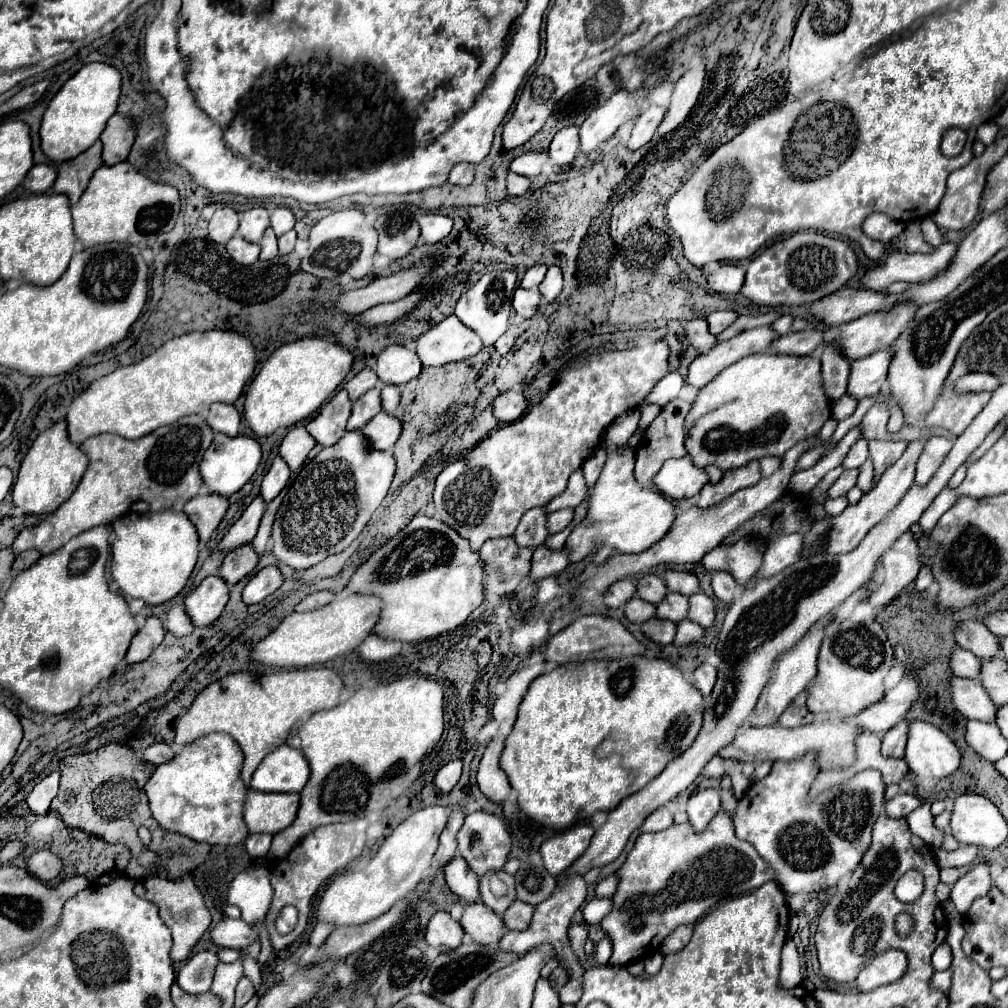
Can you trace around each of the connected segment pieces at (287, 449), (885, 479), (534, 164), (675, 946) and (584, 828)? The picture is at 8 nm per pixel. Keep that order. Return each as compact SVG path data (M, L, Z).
M296 426L282 440L280 456L290 466L290 470L296 470L304 464L308 452L314 448L314 444L316 444L316 440L308 434L308 430L304 426Z
M920 440L920 442L910 442L908 448L906 448L906 452L902 454L902 458L896 460L896 462L882 474L882 478L878 480L876 488L874 488L874 482L872 482L872 480L874 480L872 462L866 460L866 462L860 466L860 476L858 476L856 486L858 486L862 492L866 492L866 494L860 498L858 504L852 504L852 506L848 506L842 514L832 516L832 528L830 528L828 536L826 536L826 554L848 554L848 552L852 552L852 550L862 542L862 538L870 532L870 528L872 528L874 524L878 524L878 522L902 500L902 496L906 494L906 490L914 484L914 466L916 466L916 460L918 460L918 456L920 456L920 452L922 452L922 446L924 446L924 440Z
M526 152L526 154L522 154L522 156L518 156L518 158L512 160L510 172L526 176L526 178L534 178L534 176L540 174L542 164L546 160L548 160L546 152Z
M680 926L680 928L676 928L676 930L662 942L660 954L662 954L662 956L668 956L668 954L680 952L680 950L688 944L688 940L690 940L690 936L692 936L692 930L694 930L694 926Z
M582 822L544 840L540 846L540 854L548 874L558 876L562 870L566 870L578 856L584 854L592 836L594 836L594 828Z

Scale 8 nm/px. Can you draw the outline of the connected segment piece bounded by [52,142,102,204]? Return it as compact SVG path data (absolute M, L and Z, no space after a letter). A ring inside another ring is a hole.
M96 142L92 148L88 148L86 152L76 156L74 160L62 162L58 166L58 178L52 186L52 190L68 196L70 204L76 204L78 198L82 196L82 192L86 190L92 174L102 166L100 152L102 152L100 142Z

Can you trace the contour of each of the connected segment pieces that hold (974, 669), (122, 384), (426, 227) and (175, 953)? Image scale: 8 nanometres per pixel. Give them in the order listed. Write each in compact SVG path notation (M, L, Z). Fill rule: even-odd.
M954 648L950 652L950 668L952 668L952 674L954 676L962 676L962 678L978 678L978 672L980 672L980 660L968 652L968 650L962 650L962 648Z
M190 332L178 338L168 340L164 346L154 350L150 356L142 358L136 364L116 368L112 374L94 380L80 396L76 396L70 404L66 422L68 422L68 436L72 444L80 444L86 438L98 434L116 434L126 440L138 440L160 426L174 424L176 420L190 416L190 414L206 414L210 404L224 402L234 404L234 400L242 394L246 382L252 378L256 368L256 352L252 342L246 336L236 332Z
M424 214L420 216L418 224L422 228L422 240L426 244L436 244L444 240L452 230L452 218L444 214Z
M186 874L186 876L178 878L178 880L164 880L164 878L158 878L158 876L148 876L148 878L136 882L134 892L138 896L144 896L146 900L154 902L160 908L160 916L166 922L166 926L172 930L172 938L174 938L174 946L170 950L170 958L174 962L186 960L188 954L190 954L190 950L192 950L192 946L198 942L198 938L210 926L210 912L206 910L204 896L198 890L198 886L194 884L194 878L190 874ZM172 900L176 900L176 912L162 912L162 908L168 910L168 906L172 904Z

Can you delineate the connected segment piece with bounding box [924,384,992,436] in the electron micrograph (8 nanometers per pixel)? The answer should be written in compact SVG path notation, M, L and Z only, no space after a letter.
M954 384L946 386L940 400L934 404L934 410L926 416L926 426L942 426L954 436L960 436L974 416L990 400L992 392L964 392L956 394Z

